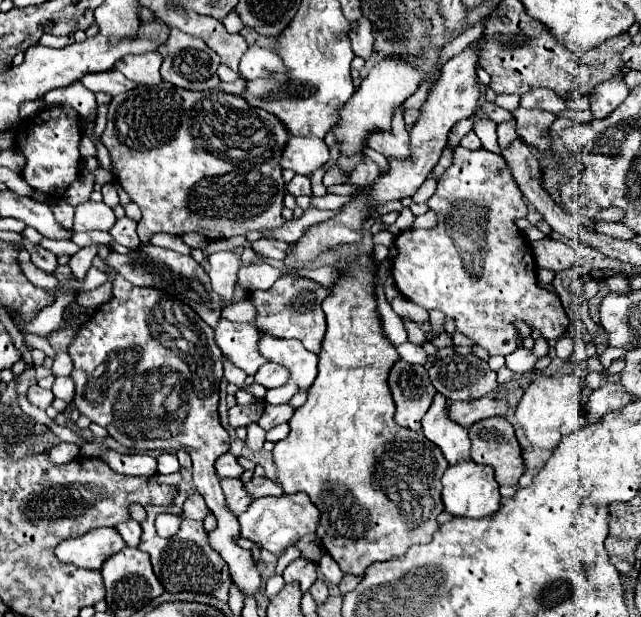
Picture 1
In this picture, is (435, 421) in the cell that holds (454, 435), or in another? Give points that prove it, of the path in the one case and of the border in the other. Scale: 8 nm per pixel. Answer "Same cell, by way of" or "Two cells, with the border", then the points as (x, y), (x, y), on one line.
Same cell, by way of (446, 425)

